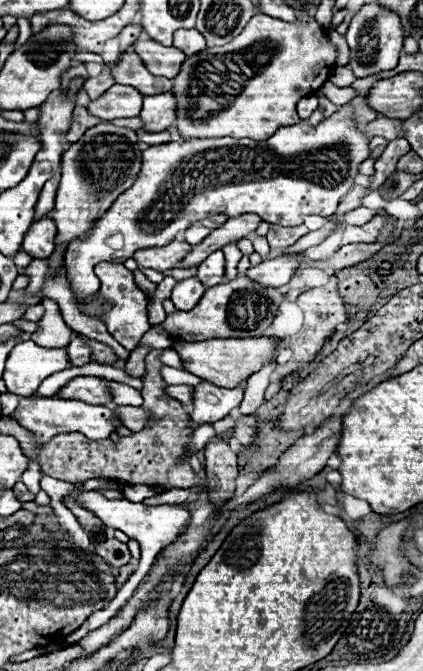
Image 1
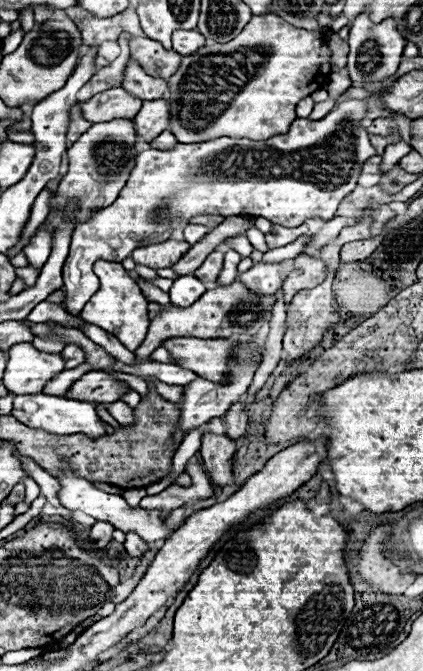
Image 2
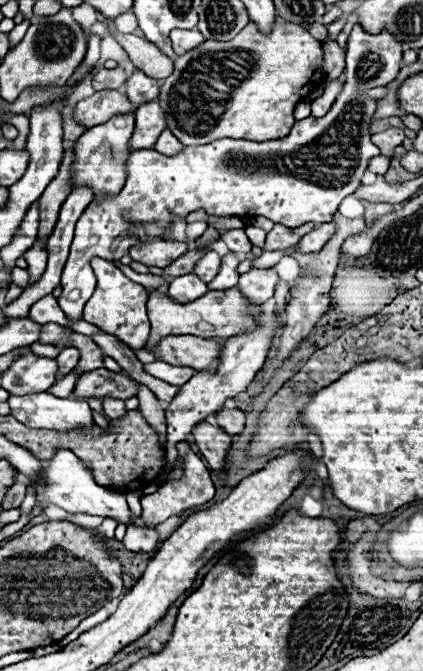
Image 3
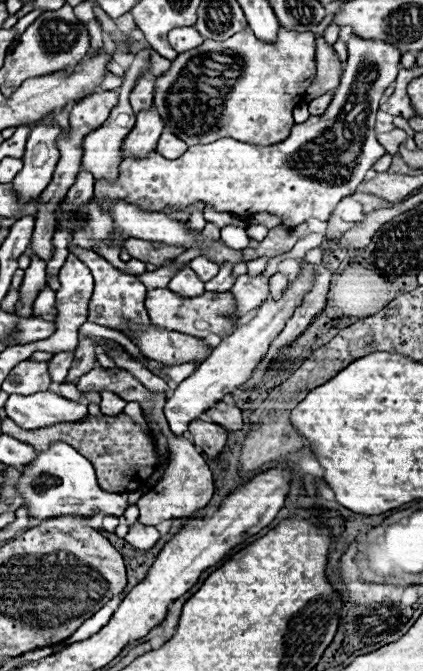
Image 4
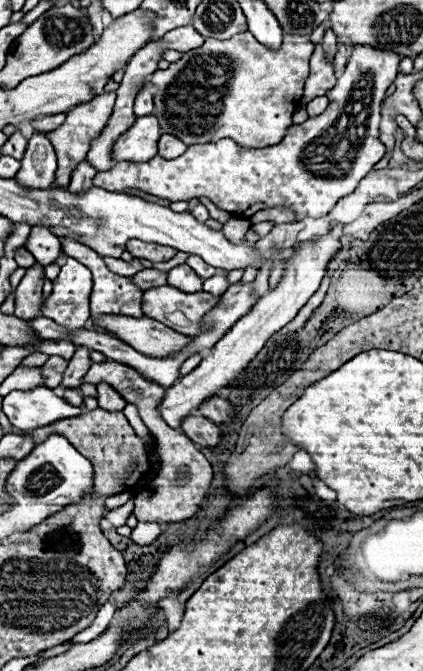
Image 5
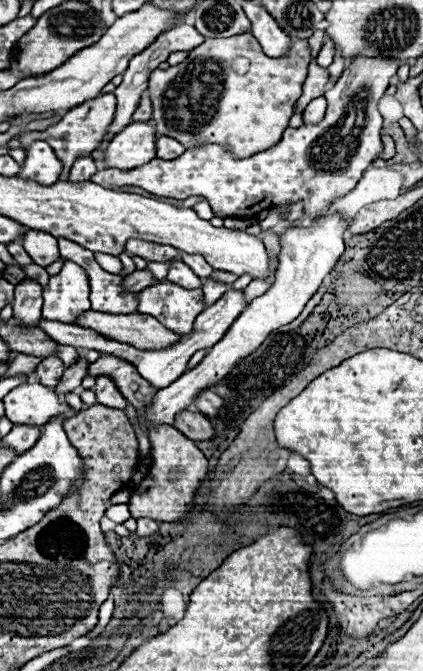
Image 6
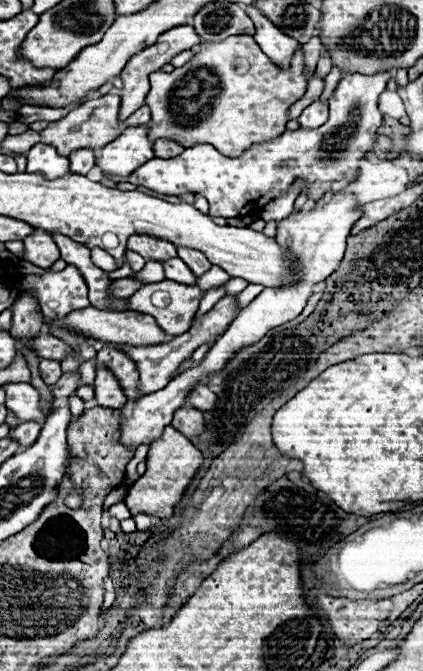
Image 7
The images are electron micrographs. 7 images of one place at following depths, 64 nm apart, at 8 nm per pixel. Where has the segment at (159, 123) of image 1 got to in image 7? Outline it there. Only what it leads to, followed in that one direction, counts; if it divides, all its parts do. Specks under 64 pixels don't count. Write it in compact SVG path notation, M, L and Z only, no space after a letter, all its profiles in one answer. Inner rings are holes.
M130 126L126 128L116 140L102 146L96 154L96 166L108 174L126 178L130 176L140 164L154 158L152 142L148 140L146 126Z

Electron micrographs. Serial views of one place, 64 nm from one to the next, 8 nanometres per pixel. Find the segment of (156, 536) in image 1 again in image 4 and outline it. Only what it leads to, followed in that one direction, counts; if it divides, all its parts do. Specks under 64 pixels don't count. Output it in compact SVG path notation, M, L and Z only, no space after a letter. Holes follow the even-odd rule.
M54 442L46 450L38 452L38 456L28 466L24 466L16 490L24 496L28 516L38 520L46 520L66 512L102 512L122 516L128 506L128 493L104 492L96 484L96 472L92 464L66 442Z

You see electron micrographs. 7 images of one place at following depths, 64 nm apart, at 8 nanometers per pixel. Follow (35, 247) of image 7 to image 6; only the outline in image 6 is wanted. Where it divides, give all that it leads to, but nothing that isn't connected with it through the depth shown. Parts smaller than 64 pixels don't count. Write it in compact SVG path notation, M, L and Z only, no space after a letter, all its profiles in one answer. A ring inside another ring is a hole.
M28 232L24 238L24 248L30 254L32 262L38 266L50 266L52 262L60 260L58 252L58 240L52 234L46 232Z

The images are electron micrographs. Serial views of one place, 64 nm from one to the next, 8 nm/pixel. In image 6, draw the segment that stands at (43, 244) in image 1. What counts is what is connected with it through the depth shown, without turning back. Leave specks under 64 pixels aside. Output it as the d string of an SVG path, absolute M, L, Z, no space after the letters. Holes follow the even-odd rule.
M26 278L14 292L14 320L24 326L38 326L42 318L42 286L36 280Z

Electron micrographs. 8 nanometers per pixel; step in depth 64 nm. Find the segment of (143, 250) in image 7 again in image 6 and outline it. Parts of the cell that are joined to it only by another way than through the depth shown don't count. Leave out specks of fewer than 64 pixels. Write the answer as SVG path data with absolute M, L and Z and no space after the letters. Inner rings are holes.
M130 238L126 242L126 252L150 262L170 262L178 256L178 250L168 244L156 244L156 242L146 242L138 238Z

